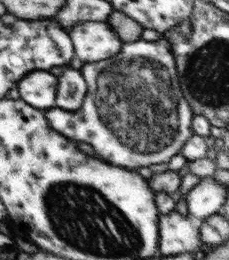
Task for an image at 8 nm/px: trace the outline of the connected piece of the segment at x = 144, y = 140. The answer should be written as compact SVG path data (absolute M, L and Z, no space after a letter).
M161 36L153 42L139 38L125 43L120 53L105 62L83 64L81 74L85 74L85 82L89 82L89 98L85 98L85 106L70 115L55 108L46 110L44 114L53 130L65 138L89 144L105 162L129 169L167 163L171 156L179 154L179 148L191 136L189 126L192 126L193 114L179 90L168 40Z

